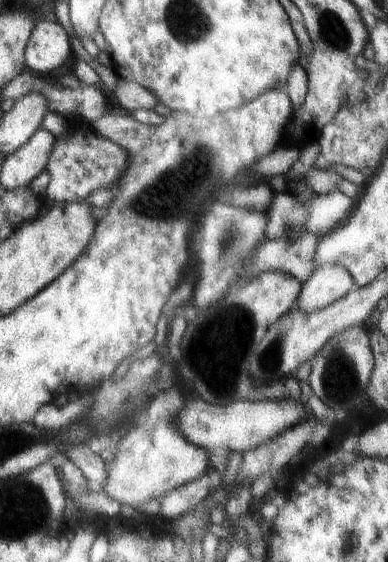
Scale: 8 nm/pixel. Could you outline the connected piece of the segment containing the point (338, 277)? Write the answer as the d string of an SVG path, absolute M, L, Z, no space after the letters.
M324 264L303 282L297 304L302 312L314 312L330 306L335 300L346 296L354 287L354 280L344 266Z

